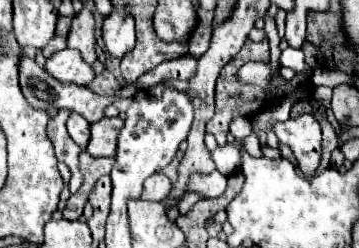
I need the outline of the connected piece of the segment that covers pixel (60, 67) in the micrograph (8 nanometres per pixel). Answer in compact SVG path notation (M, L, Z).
M63 49L51 55L47 59L45 71L59 81L75 83L75 85L89 85L95 77L93 67L83 61L77 49Z

